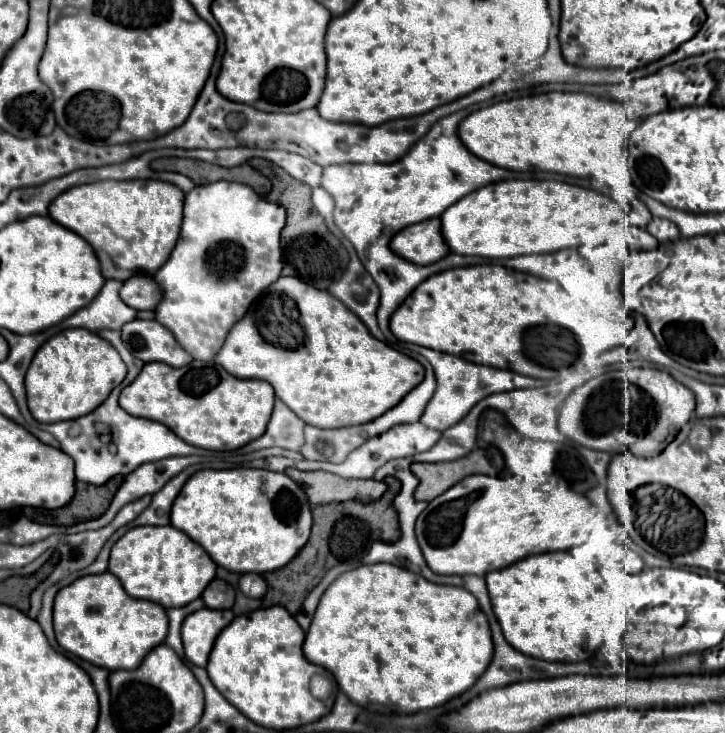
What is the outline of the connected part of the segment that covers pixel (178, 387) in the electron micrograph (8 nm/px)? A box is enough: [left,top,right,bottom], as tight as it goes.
[119,362,275,450]

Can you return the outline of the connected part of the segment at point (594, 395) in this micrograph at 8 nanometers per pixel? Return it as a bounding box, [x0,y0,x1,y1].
[559,368,695,456]

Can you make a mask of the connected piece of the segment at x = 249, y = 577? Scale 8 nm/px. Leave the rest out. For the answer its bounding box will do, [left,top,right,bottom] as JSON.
[239,574,267,598]

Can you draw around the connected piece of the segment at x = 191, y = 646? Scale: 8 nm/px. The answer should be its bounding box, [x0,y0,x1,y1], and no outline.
[181,608,235,666]

